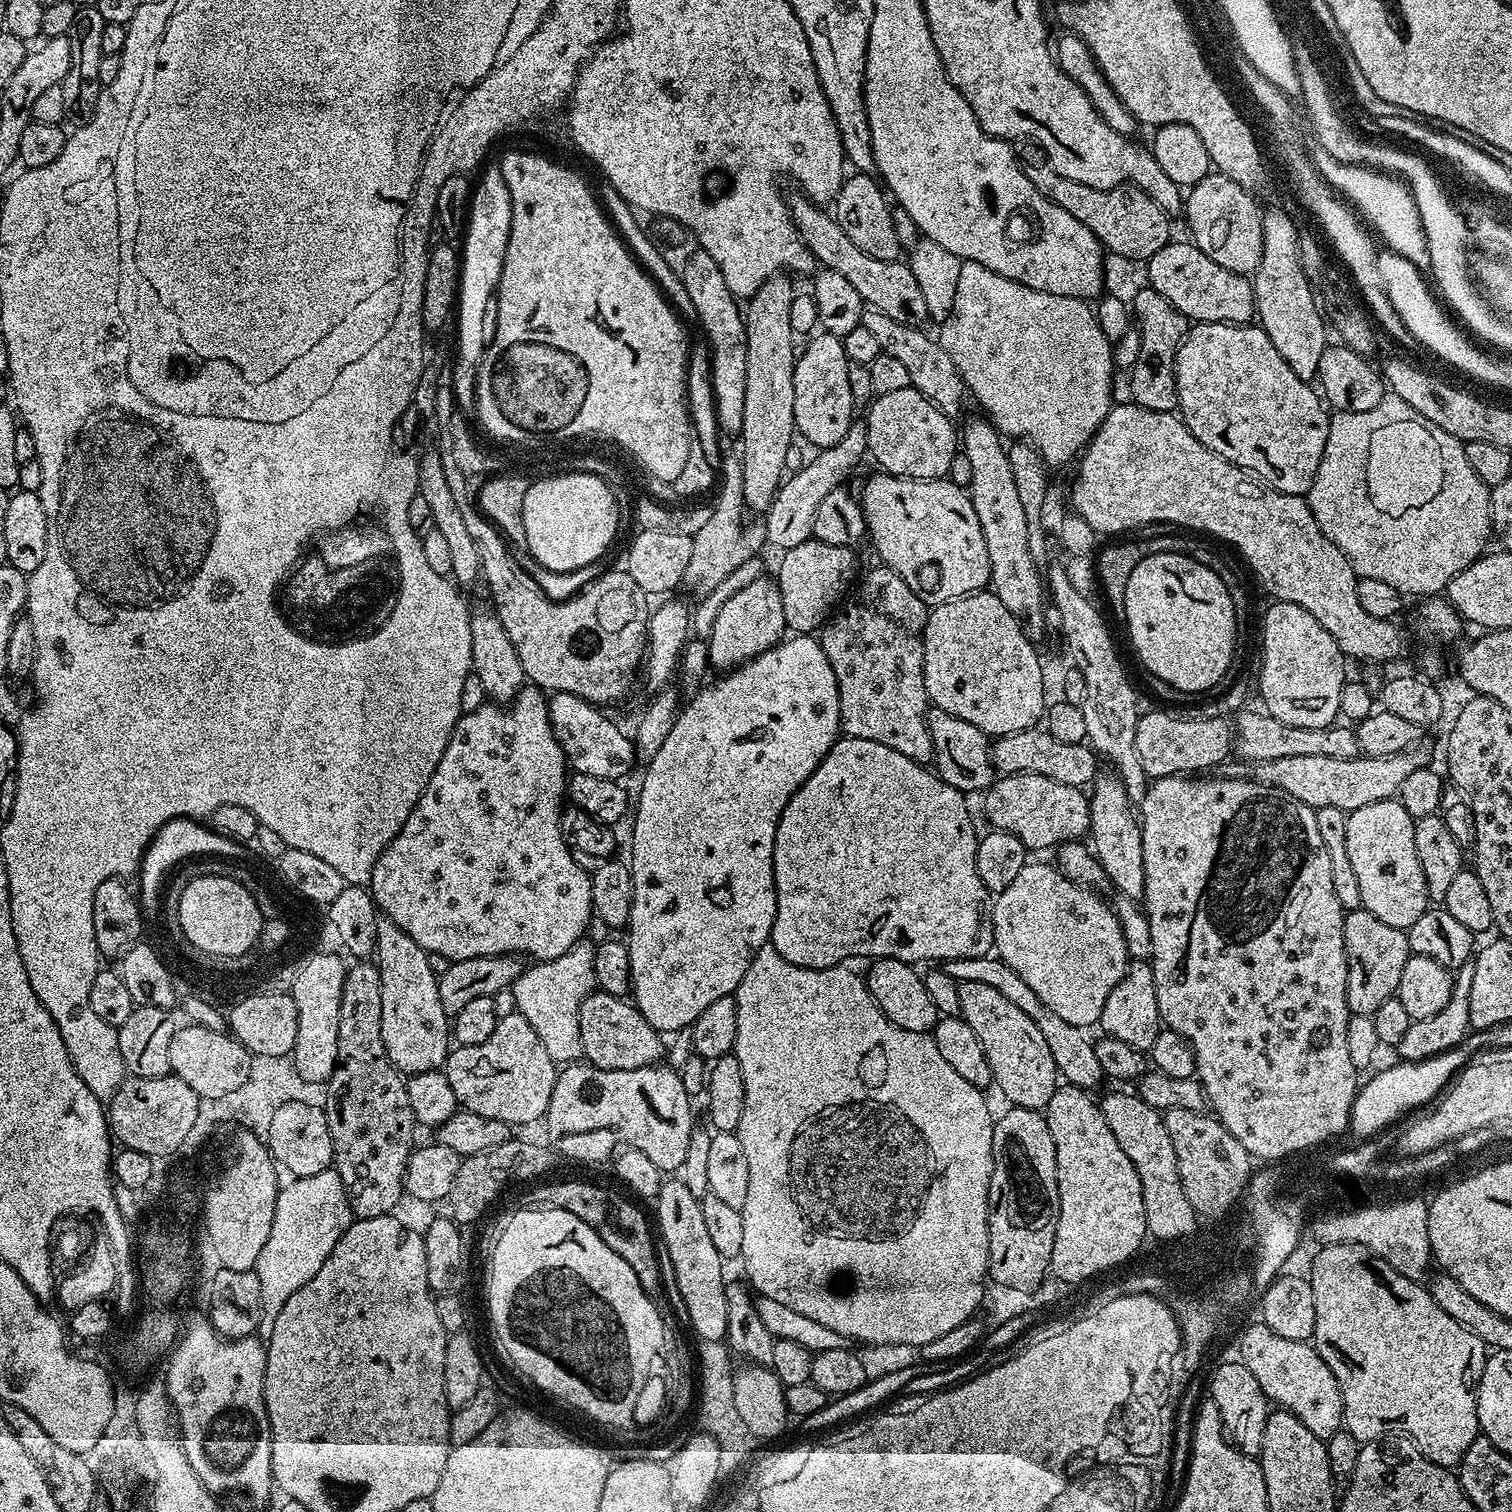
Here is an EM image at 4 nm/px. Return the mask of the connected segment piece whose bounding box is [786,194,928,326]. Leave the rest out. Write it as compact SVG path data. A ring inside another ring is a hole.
M803 194L795 195L787 197L788 213L792 224L796 227L797 237L814 254L820 268L829 268L834 270L834 274L842 274L842 278L846 278L846 282L850 282L850 286L858 290L860 299L867 307L882 310L882 314L894 318L894 322L920 326L928 320L922 290L918 287L918 281L914 279L914 274L907 263L899 259L883 260L862 254L862 250L858 250L858 246L854 246L854 242L846 238L846 230L838 226L836 217L831 211L825 210Z

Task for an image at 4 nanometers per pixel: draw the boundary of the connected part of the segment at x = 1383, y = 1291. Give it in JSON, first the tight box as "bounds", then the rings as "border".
{"bounds":[1311,1244,1485,1470],"border":[[[1360,1244],[1323,1245],[1321,1253],[1314,1259],[1311,1281],[1314,1290],[1314,1334],[1311,1343],[1322,1362],[1330,1366],[1334,1378],[1338,1378],[1338,1386],[1342,1390],[1344,1428],[1347,1432],[1354,1434],[1354,1438],[1361,1442],[1376,1442],[1389,1434],[1403,1434],[1415,1444],[1423,1456],[1430,1458],[1430,1462],[1449,1470],[1455,1469],[1466,1450],[1470,1450],[1470,1442],[1474,1442],[1477,1436],[1481,1435],[1476,1409],[1476,1387],[1480,1385],[1484,1369],[1485,1344],[1475,1334],[1470,1334],[1470,1330],[1462,1326],[1462,1322],[1454,1322],[1454,1318],[1450,1318],[1450,1314],[1446,1314],[1446,1310],[1442,1310],[1438,1302],[1434,1302],[1431,1292],[1423,1283],[1398,1274],[1398,1270],[1394,1270],[1385,1260]]]}

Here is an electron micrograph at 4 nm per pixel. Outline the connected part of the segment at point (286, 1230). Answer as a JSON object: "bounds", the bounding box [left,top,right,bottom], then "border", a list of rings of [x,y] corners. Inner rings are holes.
{"bounds":[254,1167,354,1341],"border":[[[335,1167],[322,1170],[322,1174],[297,1176],[281,1187],[274,1206],[274,1226],[270,1226],[270,1238],[258,1254],[254,1271],[262,1289],[262,1318],[258,1318],[258,1335],[268,1341],[274,1334],[274,1318],[278,1318],[282,1306],[286,1306],[290,1294],[302,1290],[310,1278],[322,1270],[322,1262],[330,1258],[330,1250],[342,1238],[354,1219],[344,1183]]]}

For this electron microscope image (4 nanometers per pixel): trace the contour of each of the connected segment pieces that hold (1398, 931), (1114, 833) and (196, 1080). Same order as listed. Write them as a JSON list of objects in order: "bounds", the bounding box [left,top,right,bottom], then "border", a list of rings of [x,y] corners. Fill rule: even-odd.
[{"bounds":[1344,906,1410,1016],"border":[[[1361,906],[1344,918],[1344,949],[1346,950],[1346,1002],[1354,1016],[1370,1016],[1386,998],[1396,995],[1396,987],[1402,978],[1402,969],[1410,955],[1408,933],[1405,929],[1386,926],[1378,922]]]},{"bounds":[1089,774,1145,902],"border":[[[1109,774],[1109,776],[1101,775],[1092,786],[1092,791],[1094,790],[1094,794],[1091,793],[1089,795],[1089,804],[1091,806],[1091,826],[1089,828],[1089,839],[1092,850],[1096,855],[1098,861],[1100,861],[1101,867],[1103,868],[1107,881],[1112,885],[1114,884],[1115,888],[1118,890],[1117,893],[1120,893],[1123,897],[1128,898],[1129,900],[1133,900],[1135,902],[1141,901],[1145,892],[1145,866],[1142,859],[1142,836],[1141,836],[1141,828],[1139,826],[1139,819],[1137,818],[1133,801],[1130,800],[1129,796],[1126,794],[1125,786],[1119,780],[1119,777],[1115,775]]]},{"bounds":[170,1023,252,1098],"border":[[[185,1023],[170,1038],[171,1075],[182,1078],[200,1098],[221,1098],[241,1086],[250,1071],[252,1053],[227,1031],[206,1030],[206,1026]]]}]

